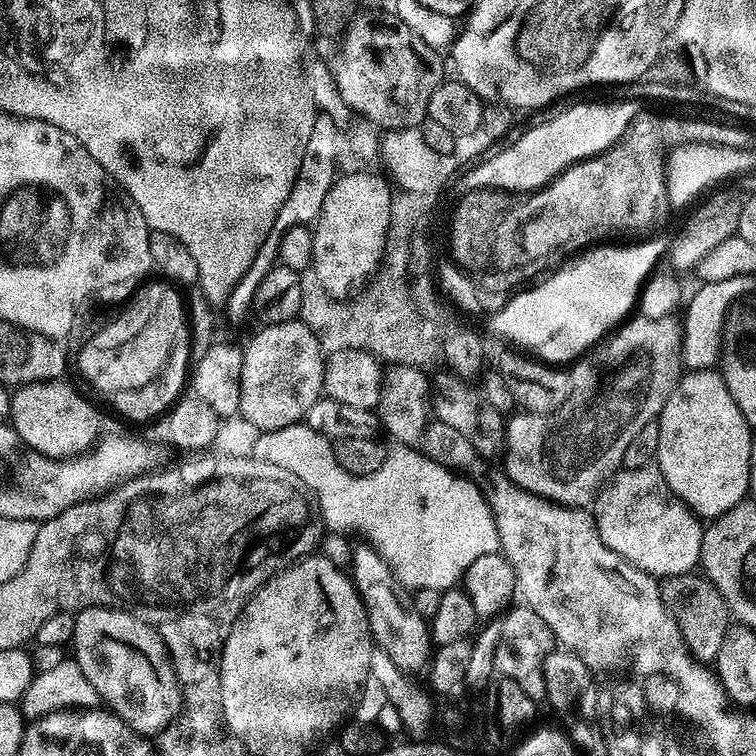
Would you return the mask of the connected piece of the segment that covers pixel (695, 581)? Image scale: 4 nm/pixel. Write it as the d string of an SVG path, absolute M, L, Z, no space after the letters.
M695 571L677 576L665 576L659 581L659 585L662 602L674 618L693 656L705 662L715 661L730 623L728 604L722 598L720 591L708 581L707 576L697 574Z

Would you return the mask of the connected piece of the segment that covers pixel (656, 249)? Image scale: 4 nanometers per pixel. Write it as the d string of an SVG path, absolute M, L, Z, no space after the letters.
M644 240L641 244L630 245L629 248L591 248L573 255L570 260L572 264L558 269L537 288L532 288L529 292L517 291L500 310L490 316L493 330L502 339L517 344L512 346L549 366L564 366L575 362L585 352L601 343L637 307L640 289L645 280L653 275L655 268L652 267L659 262L660 255L663 252L665 255L666 244L660 240Z

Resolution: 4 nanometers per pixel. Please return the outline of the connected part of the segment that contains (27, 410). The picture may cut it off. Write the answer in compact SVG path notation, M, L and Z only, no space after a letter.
M63 379L21 384L11 393L12 414L10 426L20 436L25 448L32 448L44 456L67 458L73 454L87 451L97 441L100 420L96 417L96 408L88 400L83 400Z

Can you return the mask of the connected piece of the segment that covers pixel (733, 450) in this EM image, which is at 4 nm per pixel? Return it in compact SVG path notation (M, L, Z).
M688 370L681 375L674 386L666 406L658 417L658 454L655 463L666 478L670 490L682 502L705 521L711 522L716 517L726 514L735 504L749 495L750 489L750 446L754 442L753 429L746 422L742 410L734 398L730 398L730 390L726 390L726 382L716 370Z

